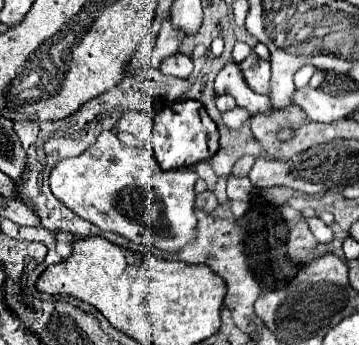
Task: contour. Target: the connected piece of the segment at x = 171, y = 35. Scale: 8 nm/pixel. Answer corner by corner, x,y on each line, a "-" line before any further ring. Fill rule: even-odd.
163,18
161,22
161,30
157,34
157,44
153,48
153,56
159,56
159,62
171,54
177,54
179,52
179,32
171,26
169,20

